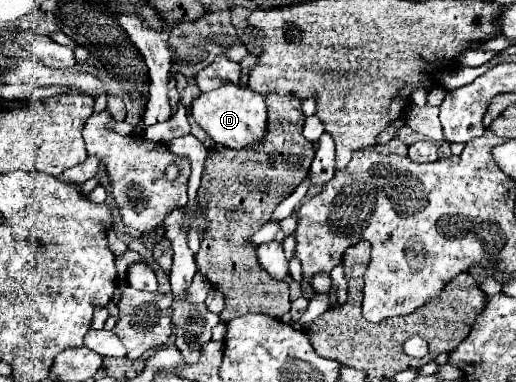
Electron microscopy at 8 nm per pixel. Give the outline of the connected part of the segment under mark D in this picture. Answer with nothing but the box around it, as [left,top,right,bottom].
[190,84,266,148]

